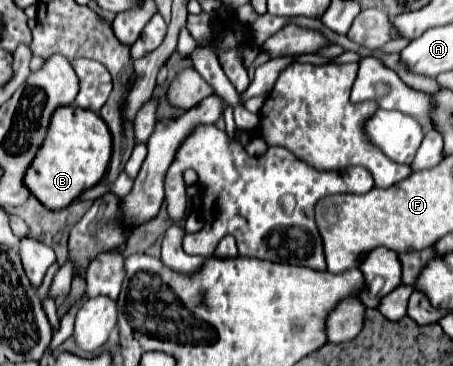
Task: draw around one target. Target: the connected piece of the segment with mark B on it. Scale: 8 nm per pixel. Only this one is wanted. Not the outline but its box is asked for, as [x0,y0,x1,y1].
[23,105,111,209]

